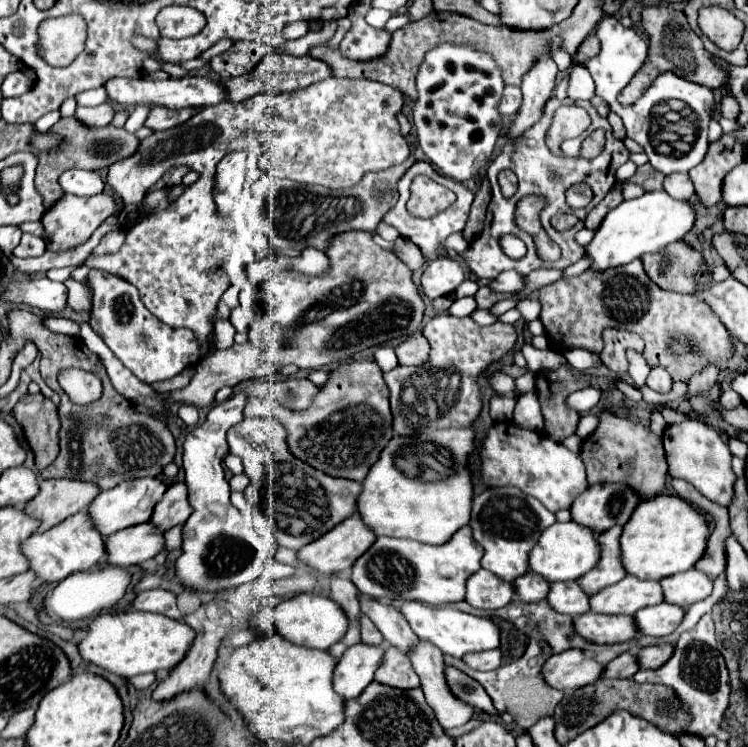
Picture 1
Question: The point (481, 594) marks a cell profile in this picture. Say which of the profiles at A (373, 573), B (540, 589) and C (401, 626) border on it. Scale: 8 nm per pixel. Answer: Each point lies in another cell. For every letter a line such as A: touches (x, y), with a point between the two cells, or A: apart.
A: touches (466, 581)
B: touches (513, 590)
C: apart

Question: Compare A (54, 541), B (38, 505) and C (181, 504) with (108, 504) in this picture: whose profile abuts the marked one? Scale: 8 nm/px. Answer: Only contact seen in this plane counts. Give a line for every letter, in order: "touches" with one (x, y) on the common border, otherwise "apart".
A: touches (93, 524)
B: touches (92, 499)
C: touches (157, 502)

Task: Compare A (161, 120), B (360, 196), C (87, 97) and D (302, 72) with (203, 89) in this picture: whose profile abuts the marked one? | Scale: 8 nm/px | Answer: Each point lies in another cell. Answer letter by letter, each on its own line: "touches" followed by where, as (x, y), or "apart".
A: touches (176, 109)
B: touches (214, 104)
C: touches (106, 93)
D: touches (223, 89)

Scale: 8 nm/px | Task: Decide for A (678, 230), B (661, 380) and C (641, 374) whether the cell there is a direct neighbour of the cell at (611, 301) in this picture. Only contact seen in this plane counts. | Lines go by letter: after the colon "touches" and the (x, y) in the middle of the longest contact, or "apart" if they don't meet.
A: touches (614, 267)
B: touches (664, 370)
C: touches (646, 360)

